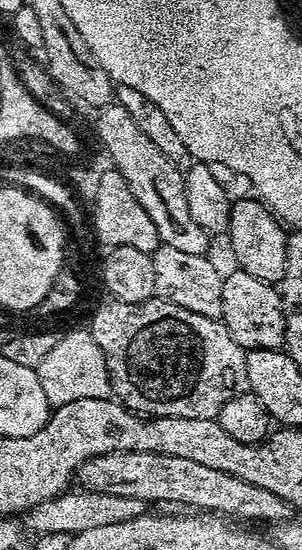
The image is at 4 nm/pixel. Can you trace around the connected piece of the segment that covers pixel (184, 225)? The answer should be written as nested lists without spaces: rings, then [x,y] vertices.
[[[107,105],[96,117],[100,148],[110,153],[113,168],[119,170],[127,187],[131,187],[131,195],[139,199],[139,207],[151,215],[151,223],[155,223],[155,231],[159,231],[162,245],[176,247],[190,255],[208,254],[211,237],[203,227],[199,227],[199,223],[195,223],[195,219],[191,219],[182,170],[175,168],[171,159],[167,159],[167,155],[163,155],[163,151],[159,151],[159,147],[155,147],[143,131],[139,131],[135,119],[131,119],[121,105]]]

